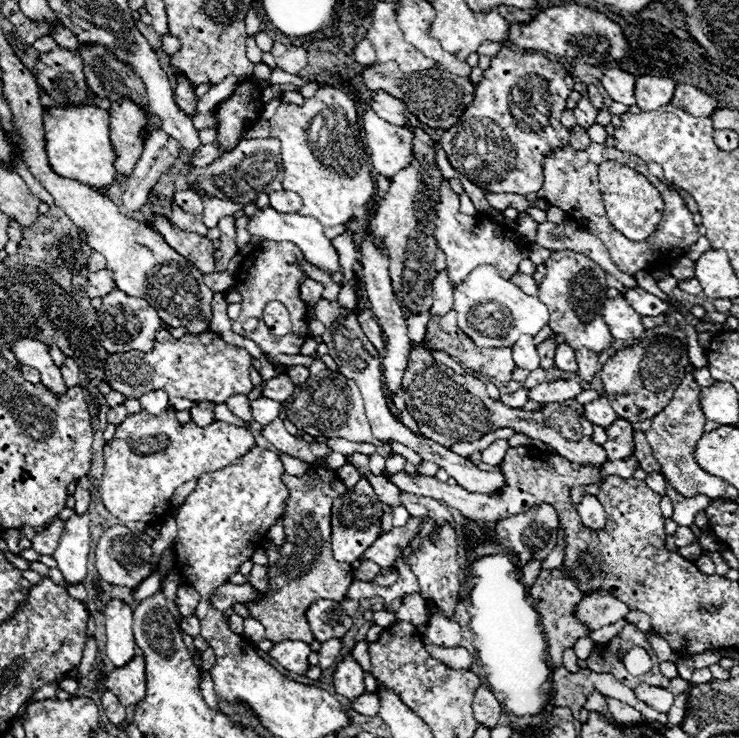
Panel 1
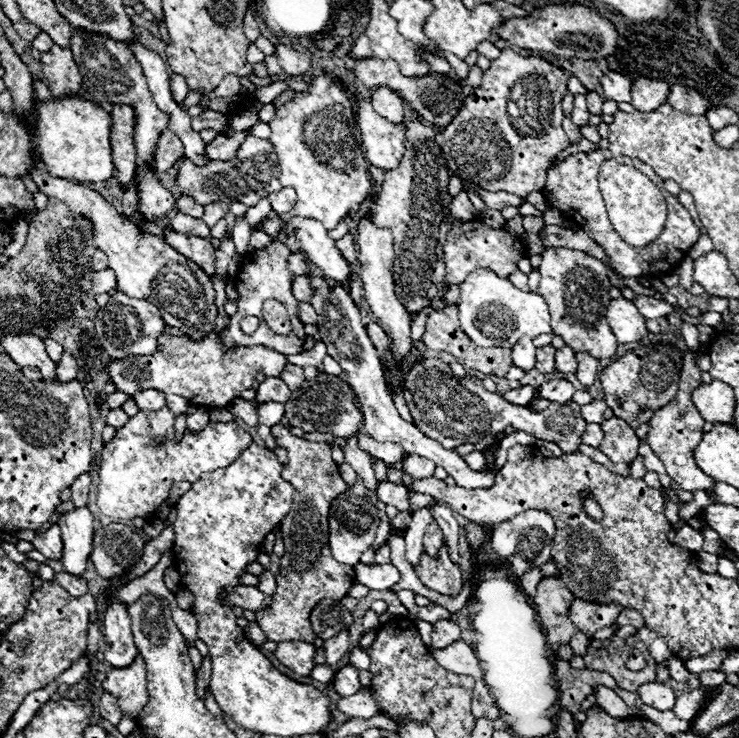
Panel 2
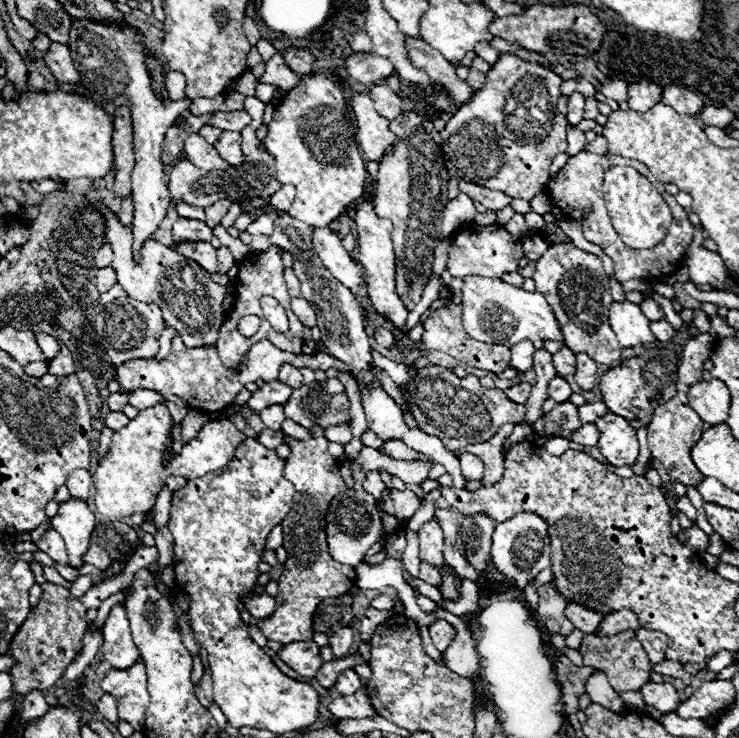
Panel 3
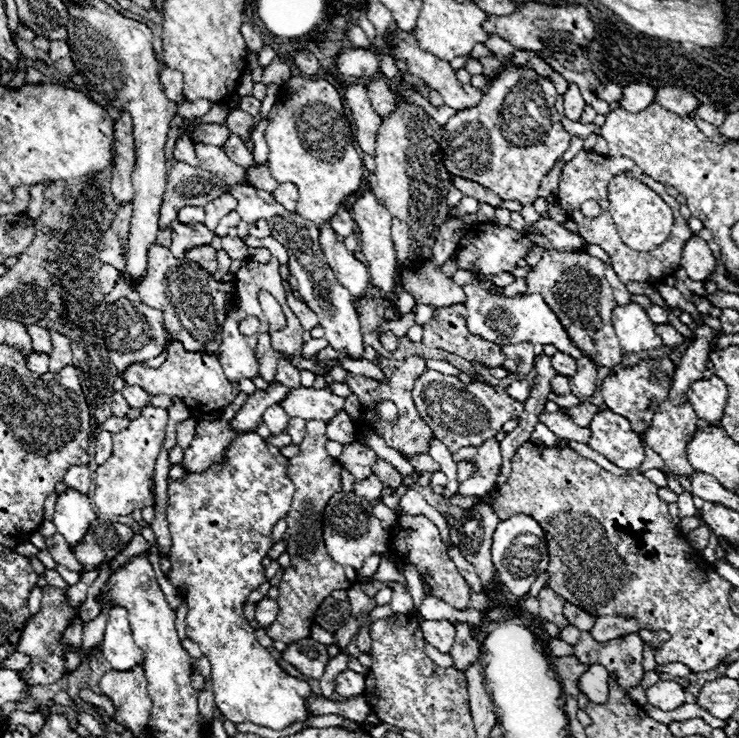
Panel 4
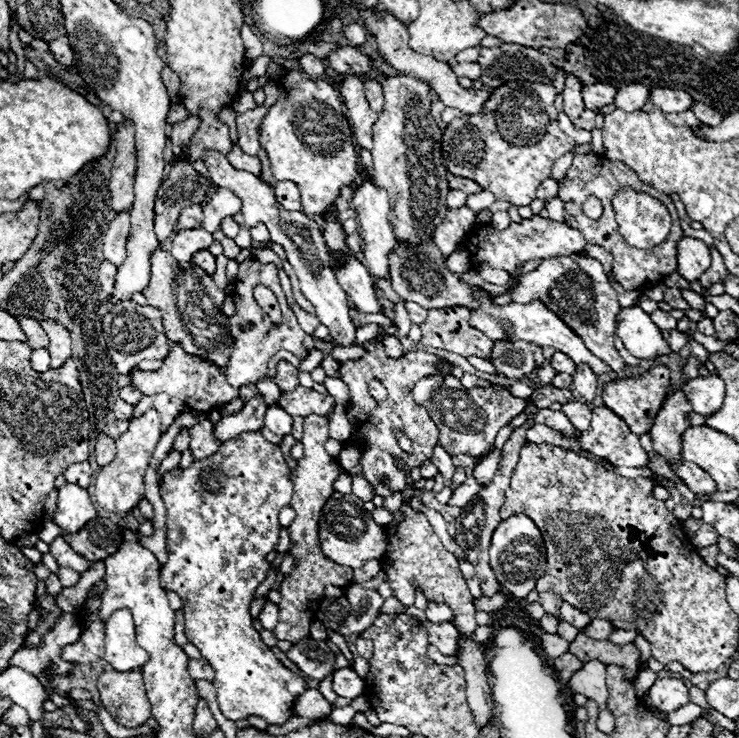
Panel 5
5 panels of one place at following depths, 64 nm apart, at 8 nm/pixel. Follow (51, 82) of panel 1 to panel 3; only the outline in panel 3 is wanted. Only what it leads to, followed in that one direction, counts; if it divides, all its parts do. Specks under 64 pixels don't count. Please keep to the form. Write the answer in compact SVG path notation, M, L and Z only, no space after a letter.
M52 42L50 44L50 50L46 52L46 64L50 68L50 72L56 76L56 80L62 84L62 82L68 82L68 84L74 84L80 80L78 76L78 70L74 68L72 64L72 58L70 58L70 48L66 44L58 44L58 42Z

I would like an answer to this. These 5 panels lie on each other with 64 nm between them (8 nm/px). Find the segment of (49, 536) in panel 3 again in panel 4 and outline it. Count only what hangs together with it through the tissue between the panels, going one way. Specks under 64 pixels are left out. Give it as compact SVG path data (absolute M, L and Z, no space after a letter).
M54 534L52 538L48 538L48 540L46 540L46 546L48 546L50 556L52 556L58 564L62 564L62 566L66 566L66 568L70 568L70 570L76 570L76 572L82 572L82 570L84 570L84 564L80 564L80 562L76 560L76 556L72 554L70 546L66 544L66 540L64 540L60 534Z

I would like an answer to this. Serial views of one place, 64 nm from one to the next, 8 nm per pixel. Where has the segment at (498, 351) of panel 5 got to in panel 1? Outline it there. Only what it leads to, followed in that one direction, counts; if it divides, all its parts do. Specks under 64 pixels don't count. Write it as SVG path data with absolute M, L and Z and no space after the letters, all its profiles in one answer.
M520 336L520 340L512 346L512 360L518 368L524 368L524 370L538 368L540 358L536 354L536 344L532 336Z

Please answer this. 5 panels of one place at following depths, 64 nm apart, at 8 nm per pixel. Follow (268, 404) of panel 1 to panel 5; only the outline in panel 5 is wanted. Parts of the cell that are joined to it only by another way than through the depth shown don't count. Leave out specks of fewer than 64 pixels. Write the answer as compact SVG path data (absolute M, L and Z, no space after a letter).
M270 406L264 416L264 426L278 436L286 436L292 432L292 416L288 416L280 406Z

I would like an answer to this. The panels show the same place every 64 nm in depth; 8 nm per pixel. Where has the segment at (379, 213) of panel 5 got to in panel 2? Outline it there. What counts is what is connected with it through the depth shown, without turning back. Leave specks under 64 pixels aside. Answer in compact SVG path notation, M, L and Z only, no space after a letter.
M364 216L358 222L358 260L362 264L360 270L360 278L364 282L364 292L366 292L366 300L370 304L372 314L378 318L378 322L382 322L382 328L388 332L388 336L392 336L392 368L398 366L398 360L410 350L412 338L410 338L410 312L402 306L402 302L398 300L396 292L394 292L394 274L392 274L392 266L394 266L394 250L392 250L392 232L388 232L390 228L378 228L370 216Z

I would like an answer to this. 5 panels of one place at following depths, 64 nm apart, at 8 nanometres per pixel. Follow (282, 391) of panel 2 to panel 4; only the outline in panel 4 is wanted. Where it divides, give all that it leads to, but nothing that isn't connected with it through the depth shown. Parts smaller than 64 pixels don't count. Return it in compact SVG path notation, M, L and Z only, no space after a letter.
M272 384L268 390L256 390L252 396L248 396L242 410L228 422L234 432L252 432L262 422L262 414L268 406L280 404L284 396L288 394L288 388L280 388L280 384Z

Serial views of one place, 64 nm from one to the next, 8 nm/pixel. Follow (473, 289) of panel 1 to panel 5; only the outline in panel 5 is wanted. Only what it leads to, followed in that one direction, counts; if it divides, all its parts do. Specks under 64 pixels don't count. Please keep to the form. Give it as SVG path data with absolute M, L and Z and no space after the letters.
M478 298L480 300L480 308L476 312L470 314L470 326L484 332L490 340L524 340L524 342L534 342L538 346L552 346L556 348L558 352L564 352L566 356L570 356L574 360L576 366L580 364L588 364L590 370L596 374L596 376L602 376L602 374L608 374L612 368L600 360L598 356L594 356L586 346L584 346L584 340L572 332L552 310L548 310L542 302L534 300L530 304L516 304L516 302L510 302L508 306L494 306L488 298Z

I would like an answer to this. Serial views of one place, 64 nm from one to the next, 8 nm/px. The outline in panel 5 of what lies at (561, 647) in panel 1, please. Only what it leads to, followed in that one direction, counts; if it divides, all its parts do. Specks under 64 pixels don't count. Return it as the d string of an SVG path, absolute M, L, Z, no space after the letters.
M542 592L542 594L540 594L540 604L542 604L542 608L546 610L546 614L554 614L554 616L558 616L562 600L560 600L554 592Z

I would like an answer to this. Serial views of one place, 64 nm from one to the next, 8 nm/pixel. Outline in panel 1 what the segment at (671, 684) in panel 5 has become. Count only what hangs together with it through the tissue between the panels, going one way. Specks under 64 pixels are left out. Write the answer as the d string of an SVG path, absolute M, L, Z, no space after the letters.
M640 684L636 690L636 696L646 702L648 706L656 708L658 712L668 712L672 702L674 702L674 694L666 688L658 688L658 686L648 686L648 684Z

